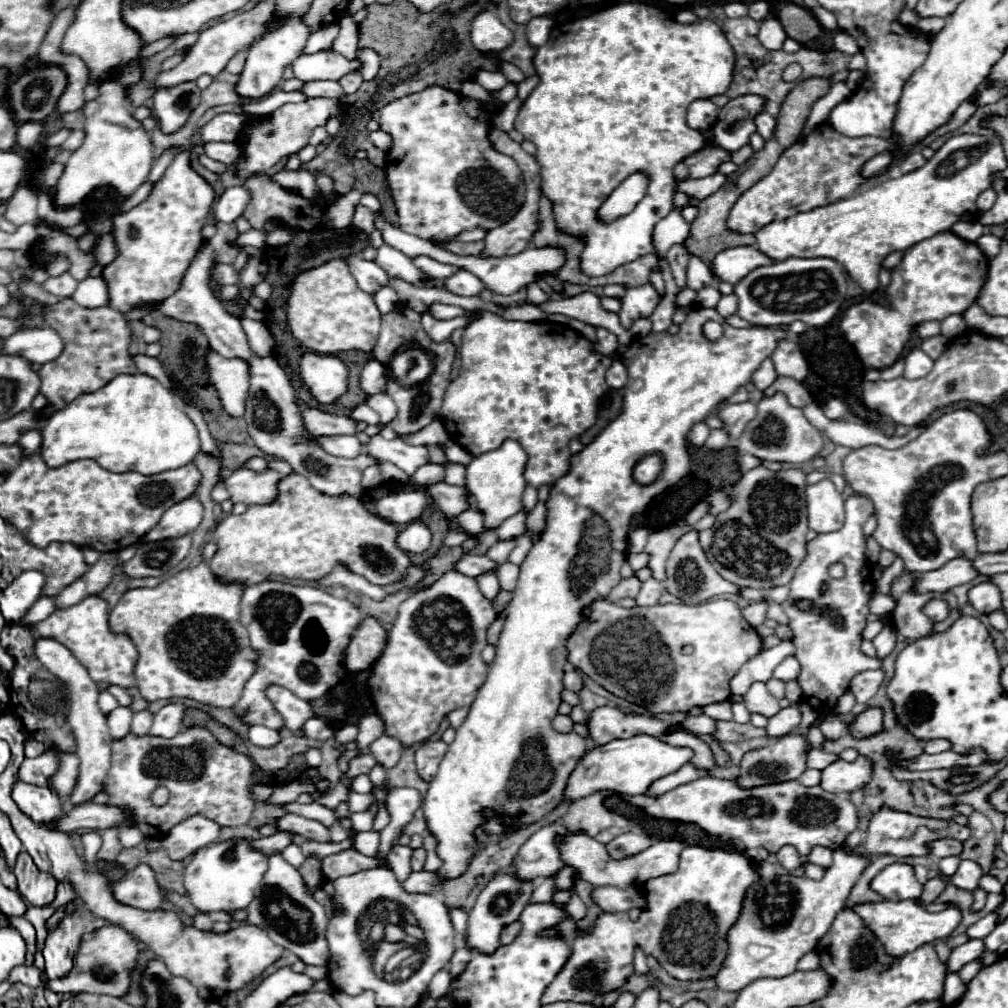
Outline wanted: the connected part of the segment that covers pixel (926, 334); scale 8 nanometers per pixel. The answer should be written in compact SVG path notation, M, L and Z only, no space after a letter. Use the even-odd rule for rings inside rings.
M932 320L932 322L920 324L916 330L918 330L918 334L920 334L922 340L924 340L924 338L932 338L932 336L938 336L938 334L940 334L940 322Z

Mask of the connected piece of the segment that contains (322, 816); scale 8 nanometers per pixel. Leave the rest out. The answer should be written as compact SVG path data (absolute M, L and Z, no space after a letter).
M292 802L292 804L286 804L286 810L288 812L294 812L294 814L300 814L300 816L306 816L306 818L314 818L322 824L326 824L328 828L334 824L336 820L336 812L332 808L326 808L322 806L320 802L310 802L310 804L298 804L298 802Z

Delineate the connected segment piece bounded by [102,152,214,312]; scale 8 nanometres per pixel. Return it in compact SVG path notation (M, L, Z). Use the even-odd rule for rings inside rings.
M178 152L168 166L164 178L152 188L150 196L126 214L112 216L112 236L118 246L118 258L104 266L102 278L108 284L110 308L128 312L134 306L158 304L178 290L182 272L194 260L198 244L204 244L200 228L208 222L206 216L214 202L210 184L190 168L186 152ZM132 230L138 234L134 236Z

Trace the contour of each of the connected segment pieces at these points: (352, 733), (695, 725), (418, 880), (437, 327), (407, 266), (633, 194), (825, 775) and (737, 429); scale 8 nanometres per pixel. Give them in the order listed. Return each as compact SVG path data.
M350 724L342 726L342 728L336 732L336 738L338 738L338 742L340 742L340 744L348 744L348 742L354 742L354 740L356 740L356 736L358 736L358 728L350 730Z
M706 714L686 716L686 720L668 726L668 732L678 732L678 730L692 732L692 734L698 734L698 736L700 734L712 734L714 732L714 720L710 716L706 716Z
M412 872L406 880L404 880L404 890L406 892L436 892L438 888L430 888L430 876L434 876L432 872Z
M426 312L422 316L422 326L426 328L426 332L430 332L430 336L434 340L446 340L456 328L464 328L466 324L474 322L476 318L480 318L482 312L474 312L474 314L466 314L466 316L458 316L458 318L452 318L452 320L436 320L430 312Z
M382 246L378 248L378 256L374 260L378 266L382 266L390 278L402 278L406 282L412 282L416 286L434 286L442 288L442 280L430 280L430 284L422 284L424 272L412 264L412 258L398 252L396 248Z
M642 174L628 176L608 196L608 200L602 204L598 214L602 216L602 220L614 220L618 216L624 216L626 212L634 210L634 206L638 204L638 200L642 200L644 194L646 194L646 176L642 176Z
M858 756L854 762L836 760L822 770L820 786L832 794L850 794L864 788L872 780L872 762L866 756Z
M722 402L718 404L716 412L718 416L724 420L726 424L726 432L732 436L732 438L738 438L742 434L742 428L746 428L746 424L756 416L756 410L758 406L752 404L752 402L742 402L742 404L728 404L728 402Z

